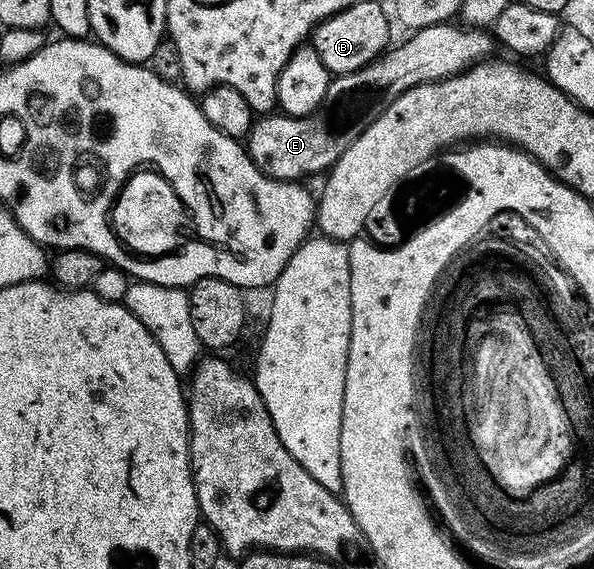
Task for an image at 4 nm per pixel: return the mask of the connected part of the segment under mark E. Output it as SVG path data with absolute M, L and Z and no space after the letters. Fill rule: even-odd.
M447 22L413 31L406 42L396 48L391 47L360 71L334 76L326 91L323 106L312 115L288 116L276 112L259 117L246 137L246 149L253 163L266 176L291 182L306 178L302 176L308 174L327 171L353 140L351 135L340 134L347 119L356 110L356 94L368 89L395 96L412 86L455 76L485 61L493 53L491 50L495 48L496 42L489 31L473 26L460 28L454 24Z

